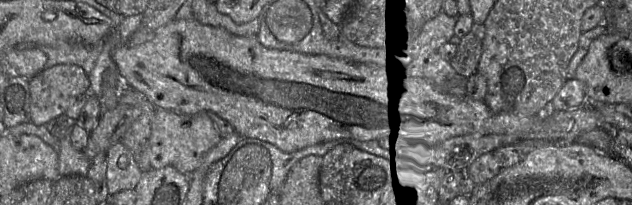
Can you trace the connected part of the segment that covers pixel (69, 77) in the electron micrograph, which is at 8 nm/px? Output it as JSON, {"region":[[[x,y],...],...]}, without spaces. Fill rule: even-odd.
{"region":[[[57,64],[43,69],[29,80],[31,122],[36,126],[42,126],[64,114],[77,97],[89,88],[88,74],[78,65]]]}

